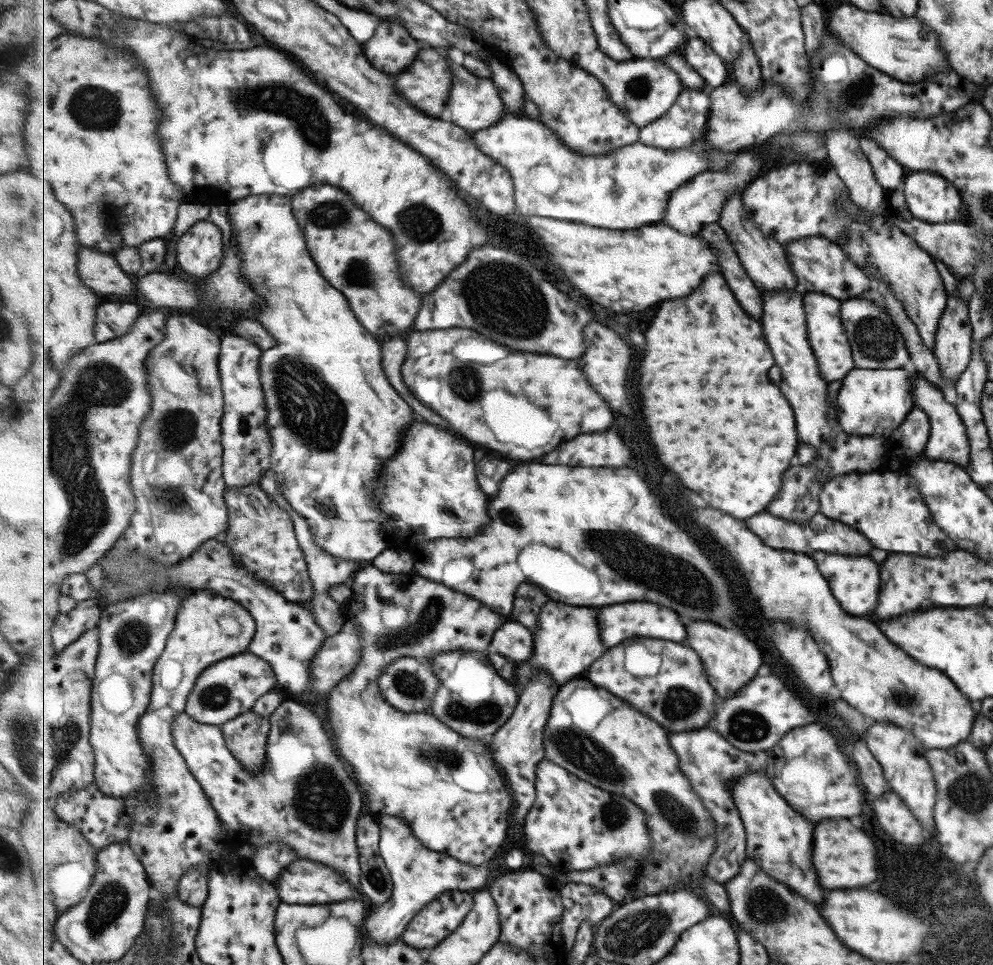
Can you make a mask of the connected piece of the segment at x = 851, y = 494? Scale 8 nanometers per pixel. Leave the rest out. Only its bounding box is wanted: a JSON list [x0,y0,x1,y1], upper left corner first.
[819,469,958,558]

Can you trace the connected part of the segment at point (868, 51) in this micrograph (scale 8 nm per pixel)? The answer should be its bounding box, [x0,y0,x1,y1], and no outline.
[827,6,951,83]

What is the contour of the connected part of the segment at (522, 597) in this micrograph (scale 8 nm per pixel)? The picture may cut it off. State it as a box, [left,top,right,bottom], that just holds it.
[511,583,551,633]

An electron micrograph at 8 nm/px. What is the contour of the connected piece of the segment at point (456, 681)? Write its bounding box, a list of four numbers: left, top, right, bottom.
[429,650,520,739]

